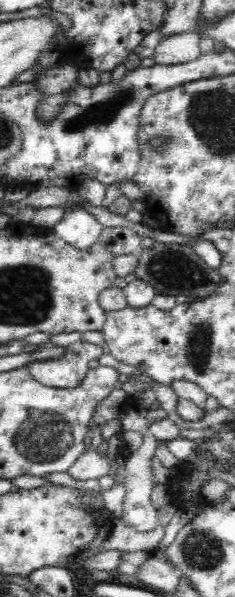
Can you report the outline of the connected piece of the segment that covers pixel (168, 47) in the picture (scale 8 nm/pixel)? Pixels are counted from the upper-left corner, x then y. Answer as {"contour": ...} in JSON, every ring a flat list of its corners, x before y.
{"contour":[[192,30,165,35,155,47,152,58,159,65,179,65,195,61,202,54,199,41,199,34]]}

